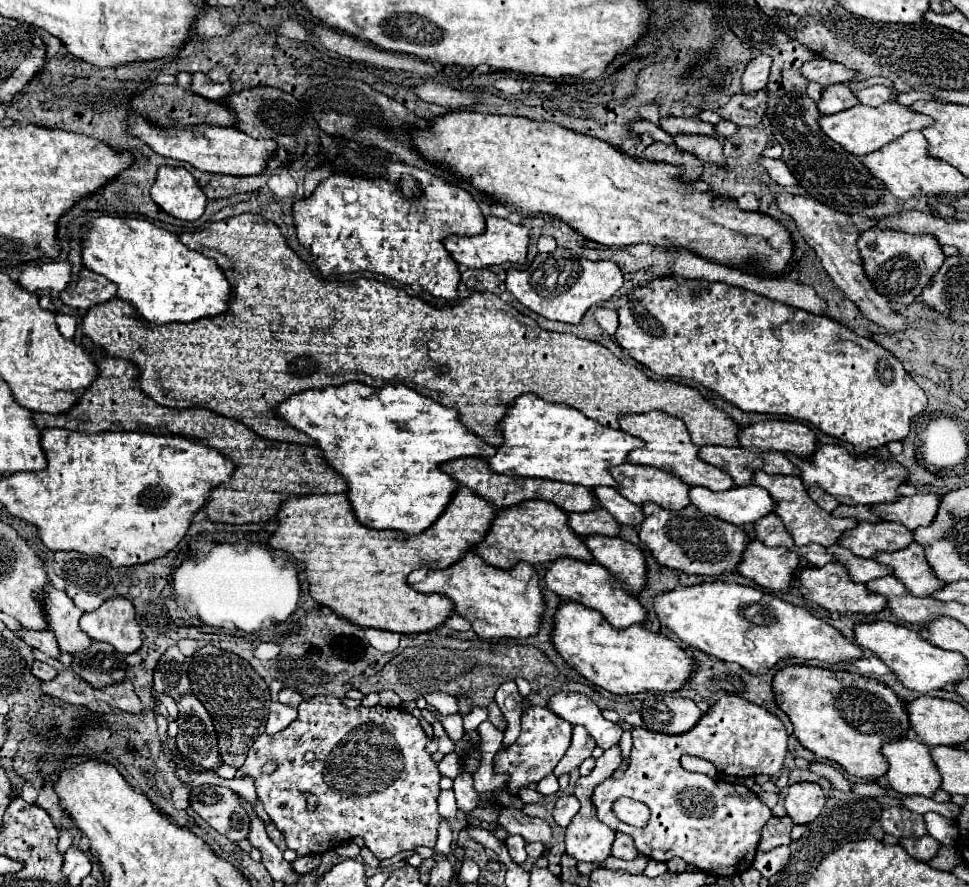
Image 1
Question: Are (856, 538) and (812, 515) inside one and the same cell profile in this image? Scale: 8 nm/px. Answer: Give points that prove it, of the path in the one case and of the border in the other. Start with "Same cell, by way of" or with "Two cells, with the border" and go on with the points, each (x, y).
Two cells, with the border (838, 544), (840, 536), (844, 534), (844, 532), (854, 529), (858, 525), (858, 523)

